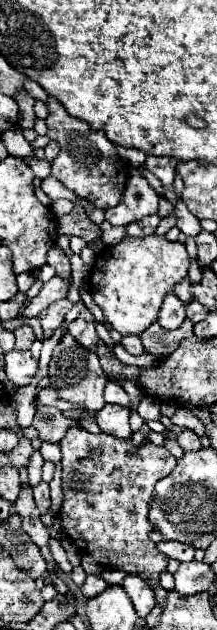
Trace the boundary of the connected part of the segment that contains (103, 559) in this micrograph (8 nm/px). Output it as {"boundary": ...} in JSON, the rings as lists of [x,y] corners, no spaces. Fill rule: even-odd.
{"boundary":[[[79,426],[69,428],[59,446],[63,452],[63,504],[59,520],[67,540],[107,570],[123,570],[159,584],[169,558],[159,554],[157,544],[149,538],[153,532],[149,502],[157,480],[175,468],[175,458],[167,448],[153,442],[137,446],[133,440],[91,434]]]}

